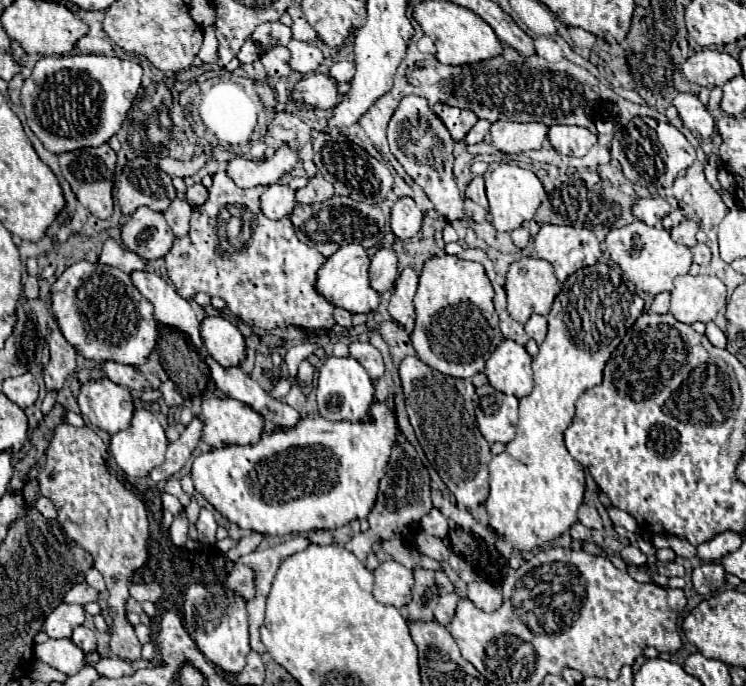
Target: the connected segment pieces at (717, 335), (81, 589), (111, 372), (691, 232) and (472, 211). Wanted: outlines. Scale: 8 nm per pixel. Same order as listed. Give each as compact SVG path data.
M709 322L707 324L707 330L705 330L705 336L709 338L709 342L717 348L725 348L725 332L715 324L715 322Z
M79 582L79 584L75 584L75 586L69 590L69 594L65 596L65 602L85 606L85 604L89 604L89 602L95 602L97 596L99 596L99 592L97 592L95 588L91 588L87 582Z
M105 362L105 364L101 364L101 368L109 380L113 380L115 384L119 384L123 388L143 390L145 386L149 386L147 378L141 372L137 372L137 368L133 368L133 366L125 366L125 364L117 364L117 362Z
M683 220L679 226L671 228L671 234L673 234L673 240L675 242L681 242L685 246L695 246L697 244L697 238L695 234L699 232L699 224L693 222L693 220Z
M465 198L465 212L467 212L467 216L469 216L471 220L475 220L475 222L485 222L485 220L487 220L485 208L481 208L479 204L475 204L475 202L469 200L469 198Z

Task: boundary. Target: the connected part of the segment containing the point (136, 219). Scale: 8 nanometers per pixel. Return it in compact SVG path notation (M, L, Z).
M141 206L121 226L123 244L145 260L163 258L173 246L173 232L161 212Z

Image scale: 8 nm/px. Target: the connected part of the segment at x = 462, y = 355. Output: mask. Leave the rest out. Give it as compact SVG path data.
M449 254L429 258L421 270L413 300L417 322L411 342L417 356L427 366L455 378L471 378L483 372L485 362L503 340L493 296L493 286L479 262L467 262Z

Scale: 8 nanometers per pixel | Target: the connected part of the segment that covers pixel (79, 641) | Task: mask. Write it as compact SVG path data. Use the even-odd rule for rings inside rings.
M77 626L77 628L73 630L71 640L73 640L83 652L95 650L95 632L89 630L89 628L85 628L85 626Z

